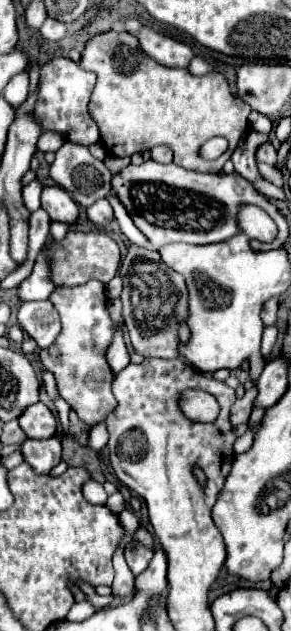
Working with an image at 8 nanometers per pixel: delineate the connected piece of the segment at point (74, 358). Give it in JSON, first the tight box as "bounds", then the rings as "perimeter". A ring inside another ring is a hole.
{"bounds":[41,281,117,425],"perimeter":[[[89,281],[79,287],[55,287],[49,301],[59,311],[63,329],[55,343],[41,349],[41,363],[57,379],[59,395],[77,411],[79,419],[87,425],[97,425],[115,409],[117,401],[111,393],[113,373],[105,361],[105,351],[113,339],[115,325],[107,311],[105,285],[99,281]]]}

